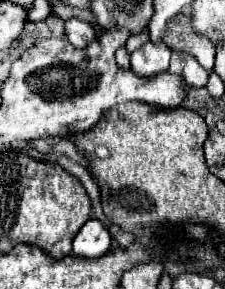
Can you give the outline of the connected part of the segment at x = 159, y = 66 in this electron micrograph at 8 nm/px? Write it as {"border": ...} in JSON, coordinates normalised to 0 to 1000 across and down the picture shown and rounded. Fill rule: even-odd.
{"border":[[[649,145],[578,187],[578,235],[613,263],[693,263],[747,242],[764,173],[729,145]]]}

